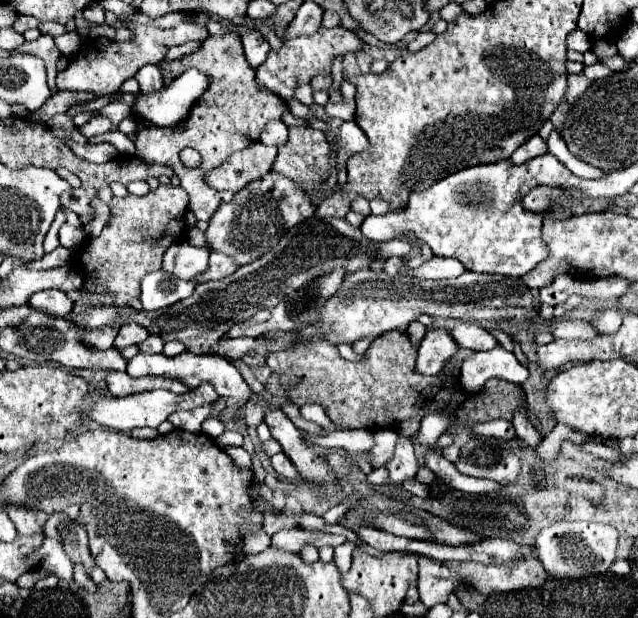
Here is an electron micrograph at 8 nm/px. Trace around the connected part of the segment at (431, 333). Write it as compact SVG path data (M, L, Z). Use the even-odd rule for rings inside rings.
M428 329L418 351L418 371L422 375L438 375L444 367L444 361L448 361L458 349L460 347L448 329Z

